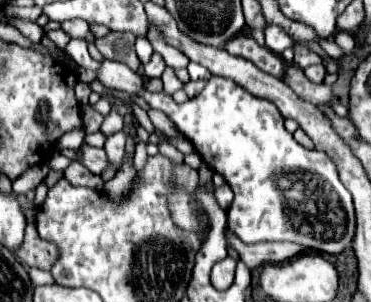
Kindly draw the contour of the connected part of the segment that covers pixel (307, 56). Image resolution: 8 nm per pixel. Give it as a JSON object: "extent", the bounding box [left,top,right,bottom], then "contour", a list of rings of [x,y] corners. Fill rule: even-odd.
{"extent":[293,44,321,69],"contour":[[[295,44],[293,51],[293,63],[297,64],[301,69],[305,69],[305,66],[311,66],[311,64],[319,64],[319,62],[321,62],[321,56],[315,54],[315,52],[311,52],[311,50],[305,48],[305,46],[297,46],[297,44]]]}

